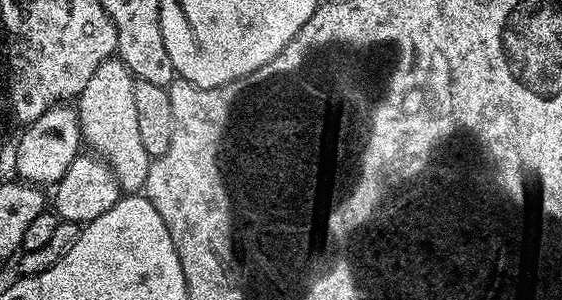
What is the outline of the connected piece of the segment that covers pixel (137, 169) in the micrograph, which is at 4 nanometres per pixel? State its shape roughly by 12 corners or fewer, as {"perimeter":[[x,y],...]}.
{"perimeter":[[108,58],[75,99],[84,145],[144,191],[134,75]]}

